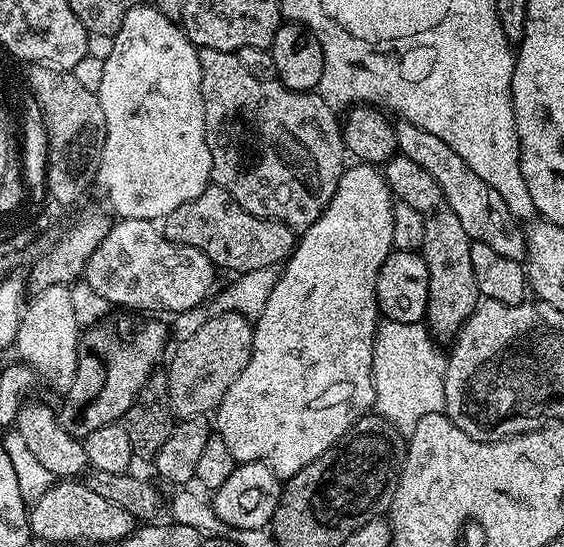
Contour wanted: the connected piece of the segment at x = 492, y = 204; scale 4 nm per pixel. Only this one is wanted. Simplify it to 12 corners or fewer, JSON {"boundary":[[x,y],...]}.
{"boundary":[[406,121],[398,154],[441,185],[471,240],[522,260],[527,241],[501,193],[441,137]]}

